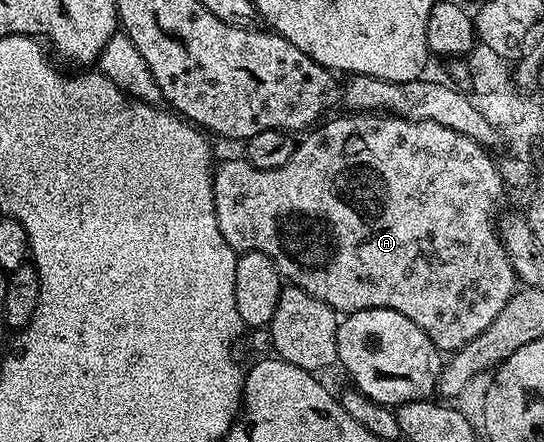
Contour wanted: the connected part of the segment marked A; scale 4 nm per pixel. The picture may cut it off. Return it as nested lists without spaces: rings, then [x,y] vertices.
[[[387,113],[343,114],[337,119],[330,120],[329,123],[321,122],[315,129],[309,130],[303,136],[305,139],[299,140],[295,153],[290,157],[290,161],[286,161],[284,167],[269,171],[258,169],[244,157],[228,159],[221,167],[219,164],[212,177],[218,229],[222,229],[222,237],[226,237],[226,241],[237,253],[245,251],[266,253],[266,257],[274,261],[281,276],[291,286],[300,287],[306,293],[318,297],[318,301],[330,305],[333,311],[351,313],[383,307],[394,309],[402,313],[402,317],[410,317],[410,321],[414,321],[418,329],[425,331],[437,351],[441,353],[459,351],[470,341],[474,341],[496,320],[502,309],[506,309],[506,303],[518,290],[517,273],[512,267],[511,258],[500,239],[498,230],[496,210],[504,199],[506,180],[497,160],[495,158],[492,160],[493,152],[478,141],[454,129],[446,129],[446,125],[436,125],[434,121],[410,121]]]

